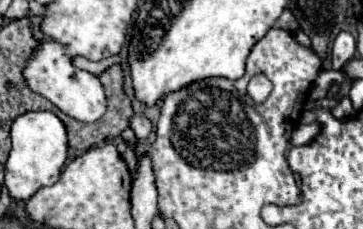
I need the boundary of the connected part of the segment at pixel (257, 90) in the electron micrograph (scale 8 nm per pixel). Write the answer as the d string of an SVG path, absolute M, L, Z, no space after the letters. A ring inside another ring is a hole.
M259 74L250 80L247 87L247 94L256 104L260 104L260 102L266 100L272 88L273 86L270 80L264 74ZM258 98L260 98L260 100L258 100Z

